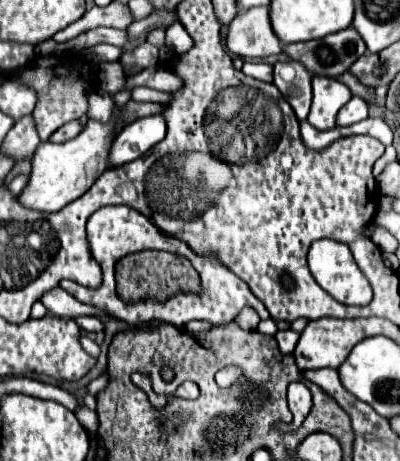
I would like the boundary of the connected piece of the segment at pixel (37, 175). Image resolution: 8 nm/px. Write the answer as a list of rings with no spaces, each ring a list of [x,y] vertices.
[[[122,106],[114,108],[114,116],[108,124],[88,120],[86,128],[76,138],[64,144],[42,142],[40,148],[36,148],[36,156],[32,156],[32,172],[28,184],[18,194],[18,202],[24,208],[32,208],[40,212],[58,212],[66,204],[88,192],[90,186],[96,182],[96,178],[108,168],[106,162],[108,162],[110,144],[114,140],[114,124],[120,114],[120,108]]]

